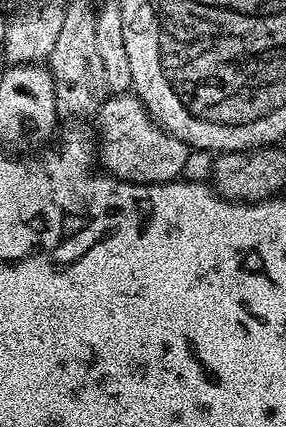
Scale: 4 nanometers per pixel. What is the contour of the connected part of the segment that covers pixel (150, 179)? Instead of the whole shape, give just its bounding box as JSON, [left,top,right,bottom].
[96,93,191,183]

